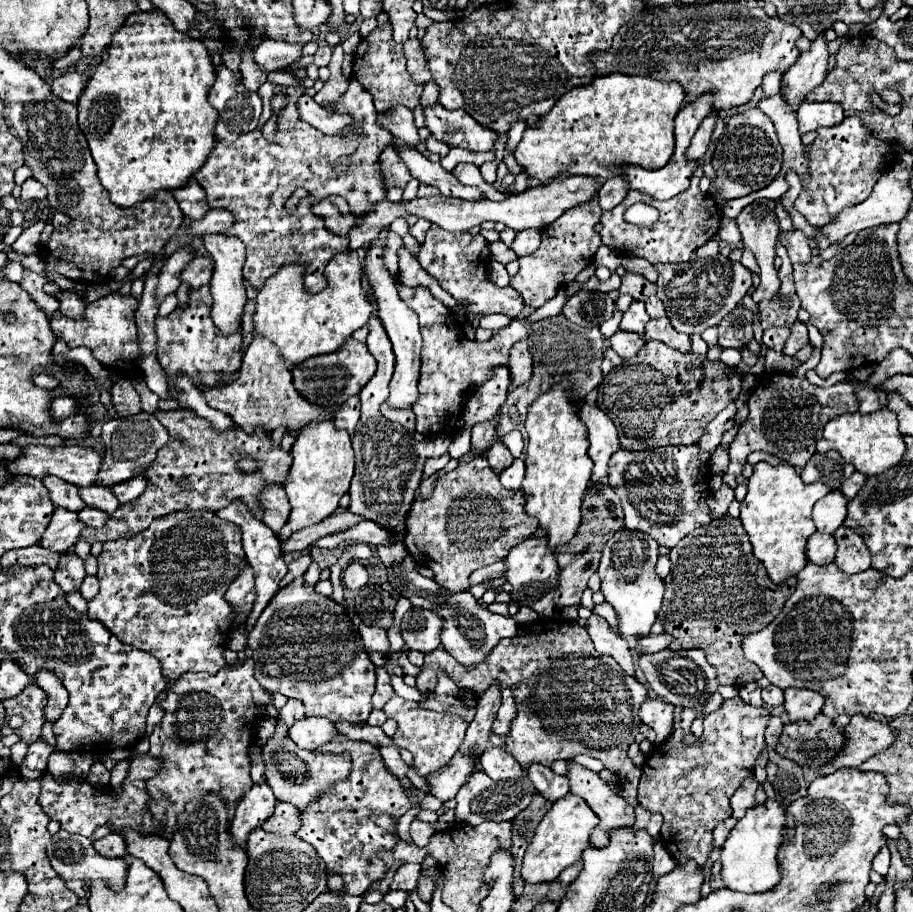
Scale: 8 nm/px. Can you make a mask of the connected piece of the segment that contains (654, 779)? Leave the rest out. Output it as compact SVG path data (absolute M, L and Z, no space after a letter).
M739 696L725 700L721 710L703 718L699 744L683 742L681 708L675 708L675 730L645 760L639 782L639 804L651 812L663 814L661 842L677 862L695 860L705 864L713 846L713 830L731 816L729 800L739 784L753 774L755 758L765 746L765 728L769 712L753 708Z

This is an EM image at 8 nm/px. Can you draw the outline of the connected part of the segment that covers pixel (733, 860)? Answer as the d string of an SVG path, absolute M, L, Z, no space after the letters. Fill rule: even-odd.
M767 798L765 804L757 804L747 810L747 814L737 820L737 826L731 830L723 850L723 870L721 878L725 888L739 892L765 892L771 890L781 880L781 870L777 862L777 852L785 842L785 836L793 834L793 816L787 808L773 798Z

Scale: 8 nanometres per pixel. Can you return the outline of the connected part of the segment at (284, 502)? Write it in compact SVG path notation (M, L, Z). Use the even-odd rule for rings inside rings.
M267 486L259 496L263 508L263 522L273 528L273 532L281 532L285 520L289 518L289 500L281 486Z

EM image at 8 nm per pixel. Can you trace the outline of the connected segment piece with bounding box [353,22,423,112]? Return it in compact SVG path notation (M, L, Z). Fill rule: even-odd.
M385 22L383 26L377 26L369 36L361 38L355 54L353 54L353 76L365 86L367 92L373 94L375 110L385 112L397 104L403 104L407 108L415 108L419 104L423 86L417 86L411 82L411 74L405 66L405 56L401 44L397 44L391 38L391 26Z

